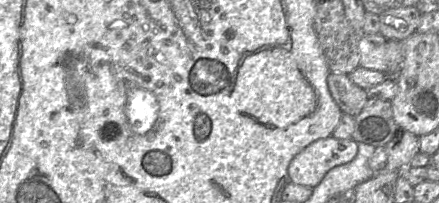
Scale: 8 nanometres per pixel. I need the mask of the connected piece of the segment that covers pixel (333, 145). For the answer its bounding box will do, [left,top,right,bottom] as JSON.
[288,136,357,187]

